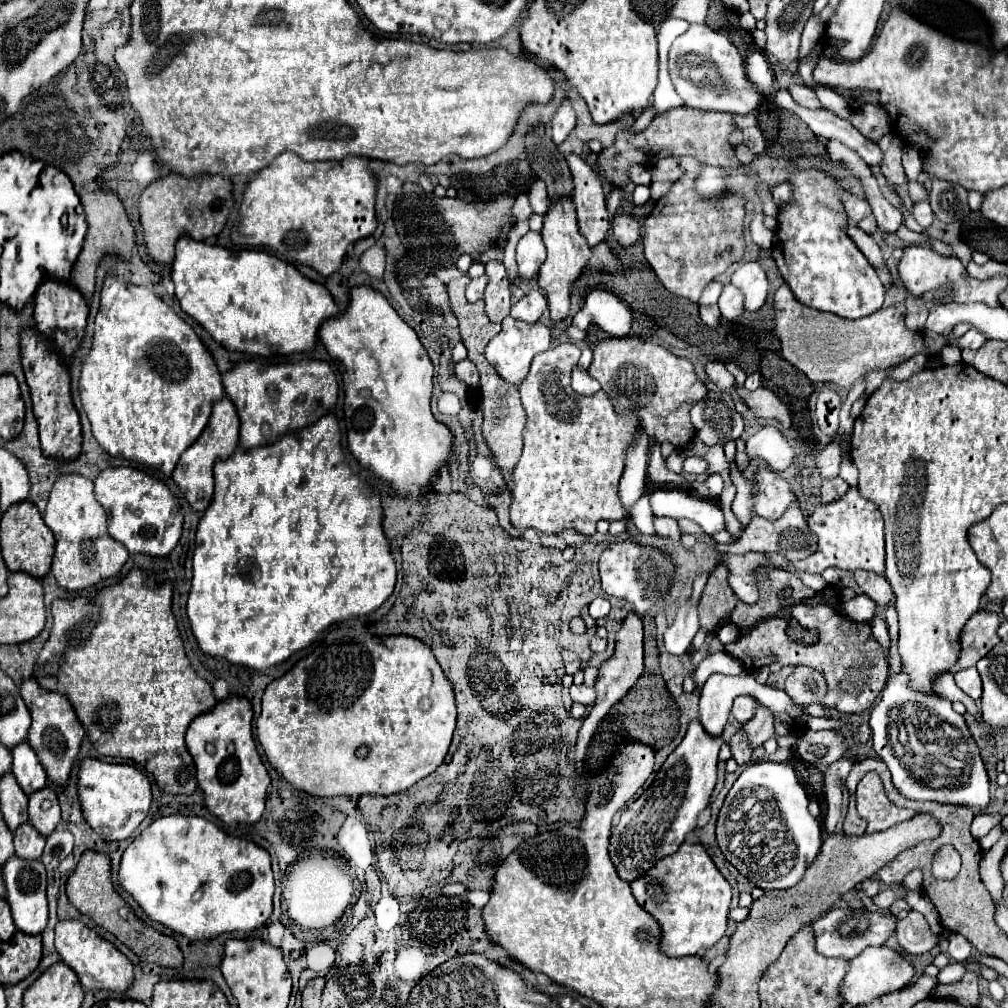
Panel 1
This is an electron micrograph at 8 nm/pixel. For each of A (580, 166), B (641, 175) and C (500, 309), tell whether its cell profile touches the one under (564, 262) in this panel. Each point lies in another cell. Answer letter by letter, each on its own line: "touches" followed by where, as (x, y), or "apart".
A: touches (577, 222)
B: apart
C: apart

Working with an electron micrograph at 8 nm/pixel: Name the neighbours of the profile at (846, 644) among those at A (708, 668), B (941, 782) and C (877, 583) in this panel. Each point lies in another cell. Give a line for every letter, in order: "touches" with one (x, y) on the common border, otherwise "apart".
A: touches (736, 658)
B: touches (883, 687)
C: apart

